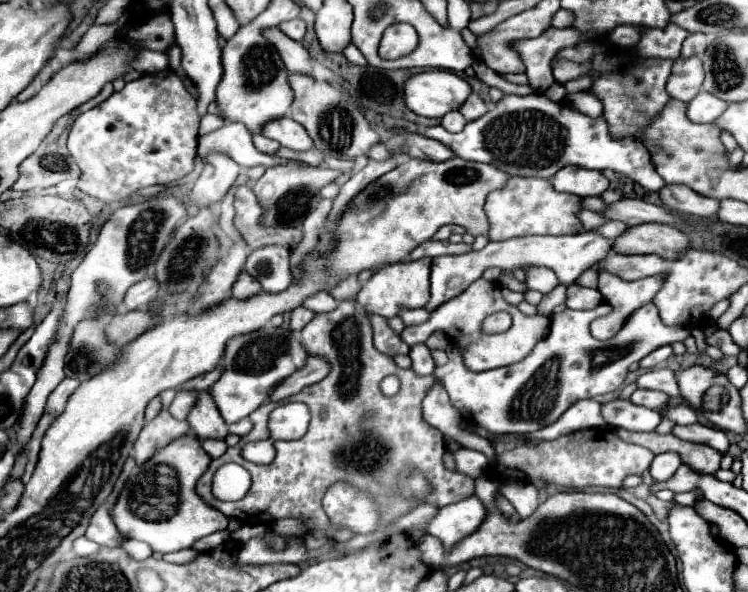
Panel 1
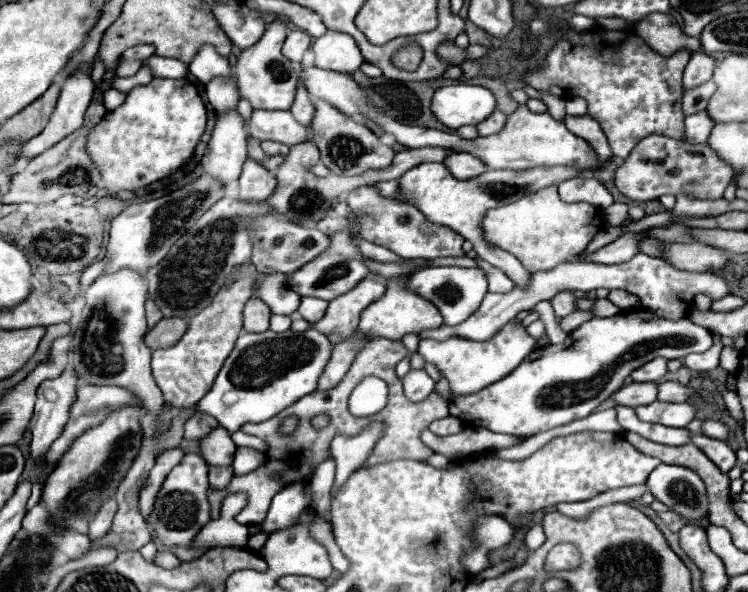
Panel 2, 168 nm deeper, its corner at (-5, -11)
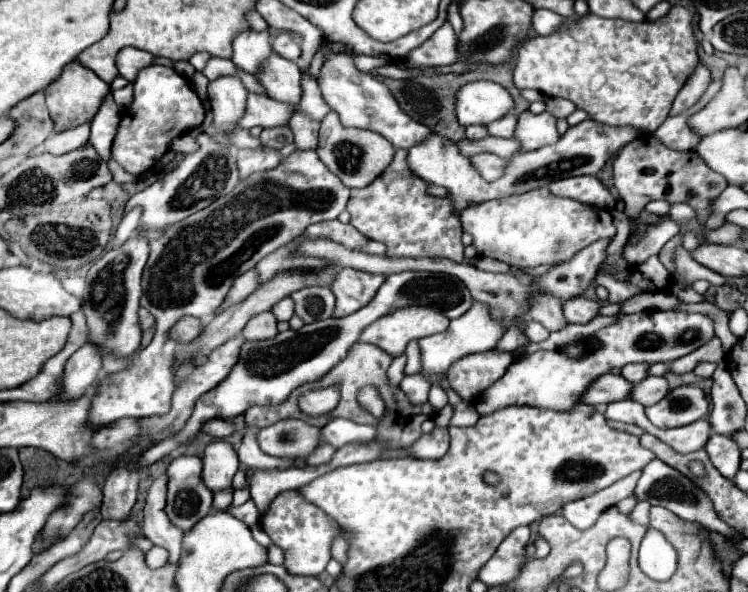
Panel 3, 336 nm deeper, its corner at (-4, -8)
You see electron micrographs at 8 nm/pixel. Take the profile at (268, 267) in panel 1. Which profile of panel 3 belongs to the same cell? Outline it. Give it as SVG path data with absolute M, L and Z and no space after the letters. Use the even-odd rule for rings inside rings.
M284 297L280 303L272 307L272 313L278 321L288 321L294 315L294 301L290 301L290 297Z

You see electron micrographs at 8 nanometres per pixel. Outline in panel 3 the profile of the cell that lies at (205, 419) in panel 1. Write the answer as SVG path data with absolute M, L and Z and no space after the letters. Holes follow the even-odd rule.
M212 441L204 449L202 479L210 491L220 491L232 485L232 477L238 471L238 455L228 441Z

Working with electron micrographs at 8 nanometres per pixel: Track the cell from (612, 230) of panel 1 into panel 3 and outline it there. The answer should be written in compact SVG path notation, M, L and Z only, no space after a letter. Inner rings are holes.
M682 245L676 247L676 251L674 251L674 283L678 283L680 287L688 287L698 279L706 279L712 285L722 285L726 281L724 275L696 263Z

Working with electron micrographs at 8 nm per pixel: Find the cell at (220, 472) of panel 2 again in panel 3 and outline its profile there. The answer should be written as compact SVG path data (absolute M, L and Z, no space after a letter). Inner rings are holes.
M228 487L228 489L222 489L222 491L216 491L214 493L214 509L218 511L218 509L226 509L230 503L232 503L232 487Z

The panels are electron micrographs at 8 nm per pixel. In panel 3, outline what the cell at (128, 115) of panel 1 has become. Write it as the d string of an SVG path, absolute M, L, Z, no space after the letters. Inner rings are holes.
M148 65L138 73L132 85L134 101L122 113L122 121L112 141L112 157L126 173L142 175L164 157L176 137L202 125L204 105L192 89L192 83L172 67Z

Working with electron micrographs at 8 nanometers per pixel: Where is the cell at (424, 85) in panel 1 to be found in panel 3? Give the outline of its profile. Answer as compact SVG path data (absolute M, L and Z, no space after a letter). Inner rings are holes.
M472 81L468 85L464 85L462 89L458 89L458 101L454 103L456 109L456 117L460 125L488 125L496 119L500 119L502 115L506 115L510 109L514 107L514 101L510 97L510 93L492 81Z

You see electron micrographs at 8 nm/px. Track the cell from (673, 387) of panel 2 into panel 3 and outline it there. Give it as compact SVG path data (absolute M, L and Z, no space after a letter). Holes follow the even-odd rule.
M646 377L638 385L634 385L630 399L648 407L648 405L662 401L662 397L666 397L668 391L670 391L670 387L668 387L668 381L664 377Z

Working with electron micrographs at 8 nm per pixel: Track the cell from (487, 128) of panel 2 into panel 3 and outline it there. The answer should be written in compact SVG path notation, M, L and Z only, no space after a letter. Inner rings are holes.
M508 113L506 117L500 117L498 121L486 125L488 133L494 137L512 137L514 127L516 127L516 115L512 115L512 113Z

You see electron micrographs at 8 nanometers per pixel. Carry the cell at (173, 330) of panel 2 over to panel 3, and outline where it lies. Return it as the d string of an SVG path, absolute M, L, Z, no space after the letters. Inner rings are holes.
M182 317L172 329L170 329L170 339L176 343L192 343L198 335L202 333L202 325L196 317Z

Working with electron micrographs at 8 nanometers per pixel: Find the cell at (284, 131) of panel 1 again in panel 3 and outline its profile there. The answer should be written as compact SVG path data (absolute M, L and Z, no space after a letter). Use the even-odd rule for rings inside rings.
M250 93L246 113L240 119L240 127L242 129L250 129L250 127L270 129L276 125L288 125L292 113L294 113L294 107L288 103L278 103L266 95Z

